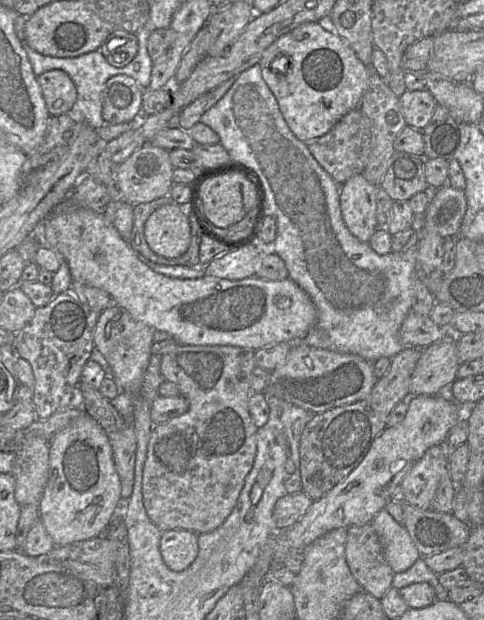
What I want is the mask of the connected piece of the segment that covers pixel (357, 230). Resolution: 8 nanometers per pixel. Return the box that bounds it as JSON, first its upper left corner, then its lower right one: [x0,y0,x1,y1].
[340,173,379,242]

